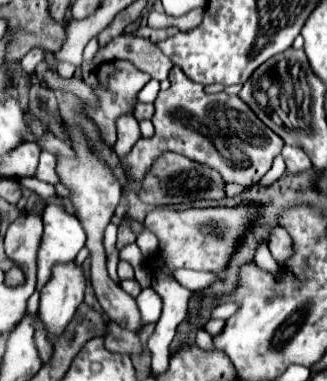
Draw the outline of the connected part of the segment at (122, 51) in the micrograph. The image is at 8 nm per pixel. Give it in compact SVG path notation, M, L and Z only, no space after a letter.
M117 36L113 42L97 50L93 62L103 64L115 58L133 62L139 70L145 70L155 80L165 80L173 68L173 62L153 42L135 36Z

